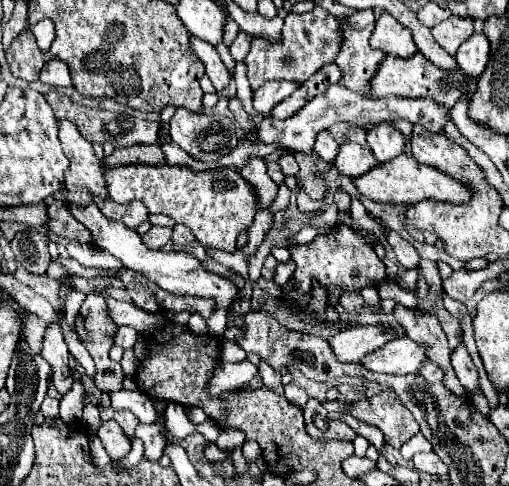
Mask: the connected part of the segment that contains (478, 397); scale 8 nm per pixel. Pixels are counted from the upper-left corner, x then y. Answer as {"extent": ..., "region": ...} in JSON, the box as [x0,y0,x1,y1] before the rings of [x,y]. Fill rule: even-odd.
{"extent":[470,388,490,418],"region":[[[478,388],[474,394],[470,394],[470,398],[472,398],[472,404],[478,408],[478,412],[480,412],[484,418],[488,418],[488,416],[490,416],[490,406],[488,406],[488,400],[486,400],[482,388]]]}

